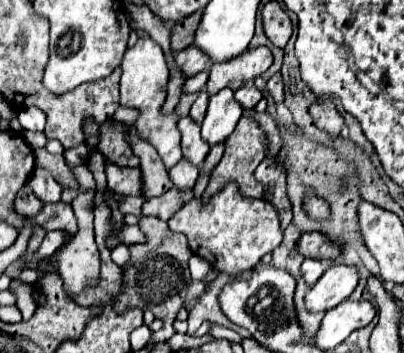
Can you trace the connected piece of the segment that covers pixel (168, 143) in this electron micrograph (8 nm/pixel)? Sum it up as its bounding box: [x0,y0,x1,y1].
[119,36,183,168]

